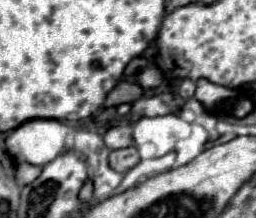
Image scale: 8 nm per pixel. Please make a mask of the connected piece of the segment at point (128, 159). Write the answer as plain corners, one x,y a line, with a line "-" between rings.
135,146
111,150
111,156
109,156
109,164
117,172
129,172
133,166
139,164
139,160
141,160
139,158
139,150

